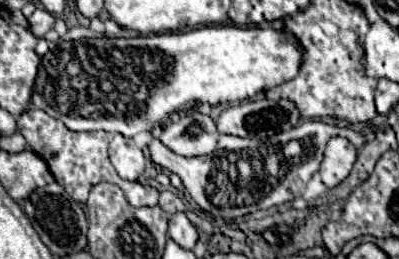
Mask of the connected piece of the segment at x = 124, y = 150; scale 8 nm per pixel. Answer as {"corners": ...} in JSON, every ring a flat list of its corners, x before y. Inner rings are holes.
{"corners":[[116,133,110,141,110,161,116,167,118,175,128,181,138,181,146,165,142,149,132,139,120,133]]}

